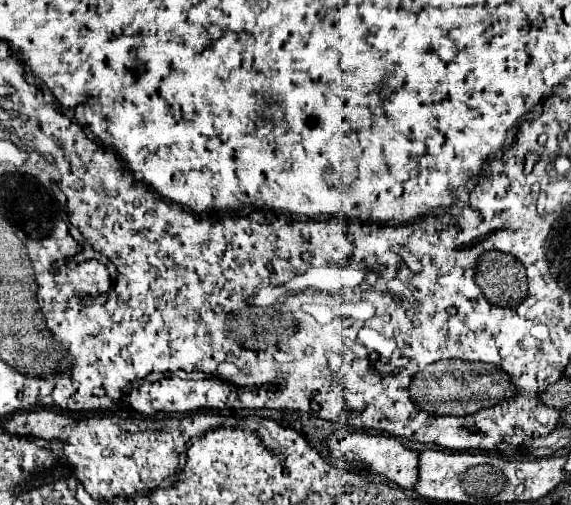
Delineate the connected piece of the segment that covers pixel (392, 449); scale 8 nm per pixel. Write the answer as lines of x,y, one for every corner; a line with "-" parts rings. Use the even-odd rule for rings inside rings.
336,429
326,437
326,445
331,451
331,455
342,459
345,457
346,461
363,463
365,467
376,475
384,475
386,479
390,479
392,483
396,483
402,489
412,489
416,479
418,479
418,453
410,451
406,447
402,447
402,443
396,437
386,437
386,435
368,435
368,433
348,433
344,429

